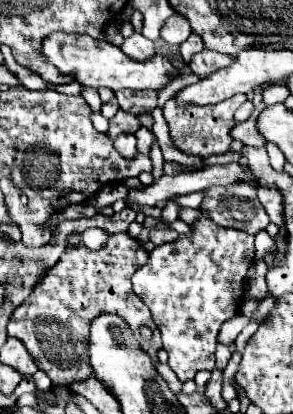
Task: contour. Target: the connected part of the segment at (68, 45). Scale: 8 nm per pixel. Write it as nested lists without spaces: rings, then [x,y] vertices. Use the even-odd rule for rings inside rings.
[[[55,32],[43,38],[41,42],[41,54],[51,62],[61,74],[71,74],[73,82],[91,86],[91,88],[111,88],[113,92],[131,88],[131,90],[159,90],[169,82],[169,72],[173,70],[171,62],[163,54],[155,54],[153,58],[145,62],[135,62],[129,56],[121,52],[121,48],[109,44],[107,40],[95,40],[91,36],[79,36],[79,34],[65,34]]]

